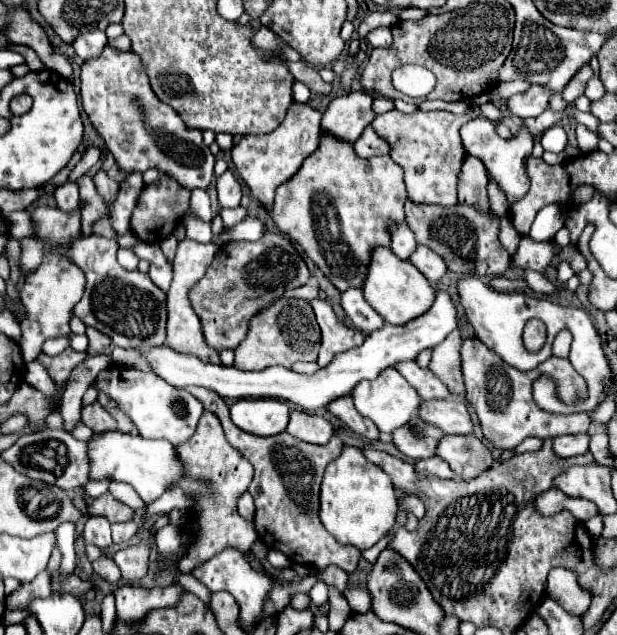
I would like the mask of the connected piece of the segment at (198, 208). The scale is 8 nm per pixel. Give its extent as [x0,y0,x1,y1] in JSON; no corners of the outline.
[189,189,212,221]

